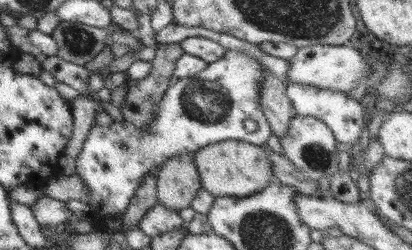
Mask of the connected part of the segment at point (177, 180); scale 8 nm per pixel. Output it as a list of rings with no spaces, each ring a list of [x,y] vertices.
[[[181,153],[163,163],[155,184],[158,202],[163,207],[176,212],[191,207],[193,198],[202,189],[199,173],[193,162],[195,153]]]

